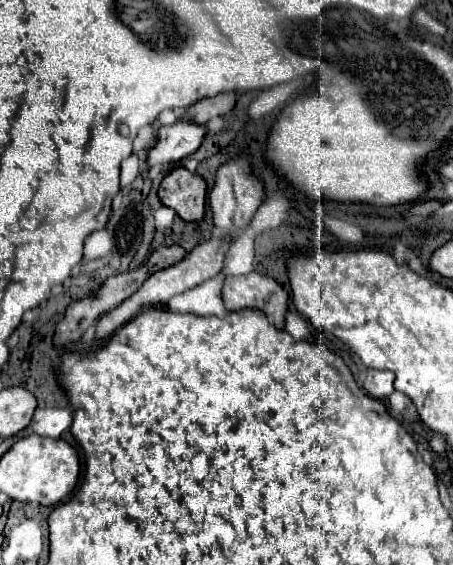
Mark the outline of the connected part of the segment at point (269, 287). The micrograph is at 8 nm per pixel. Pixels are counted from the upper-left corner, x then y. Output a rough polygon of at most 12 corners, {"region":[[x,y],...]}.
{"region":[[262,272],[224,276],[226,310],[262,310],[284,328],[288,294]]}

